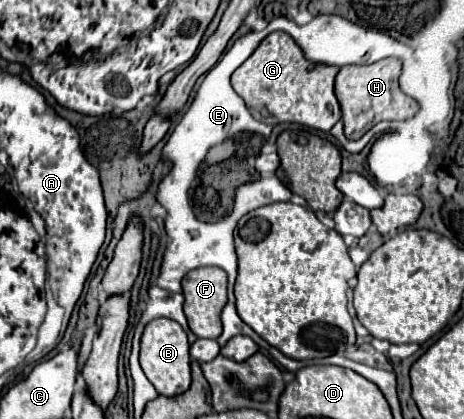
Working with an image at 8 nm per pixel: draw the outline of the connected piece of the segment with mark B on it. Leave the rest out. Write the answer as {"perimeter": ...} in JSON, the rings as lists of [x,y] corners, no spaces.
{"perimeter":[[[167,318],[151,320],[141,336],[141,352],[139,352],[139,364],[149,378],[149,382],[155,386],[155,390],[163,396],[179,396],[183,394],[191,384],[191,370],[189,370],[189,342],[187,334],[179,324]]]}

